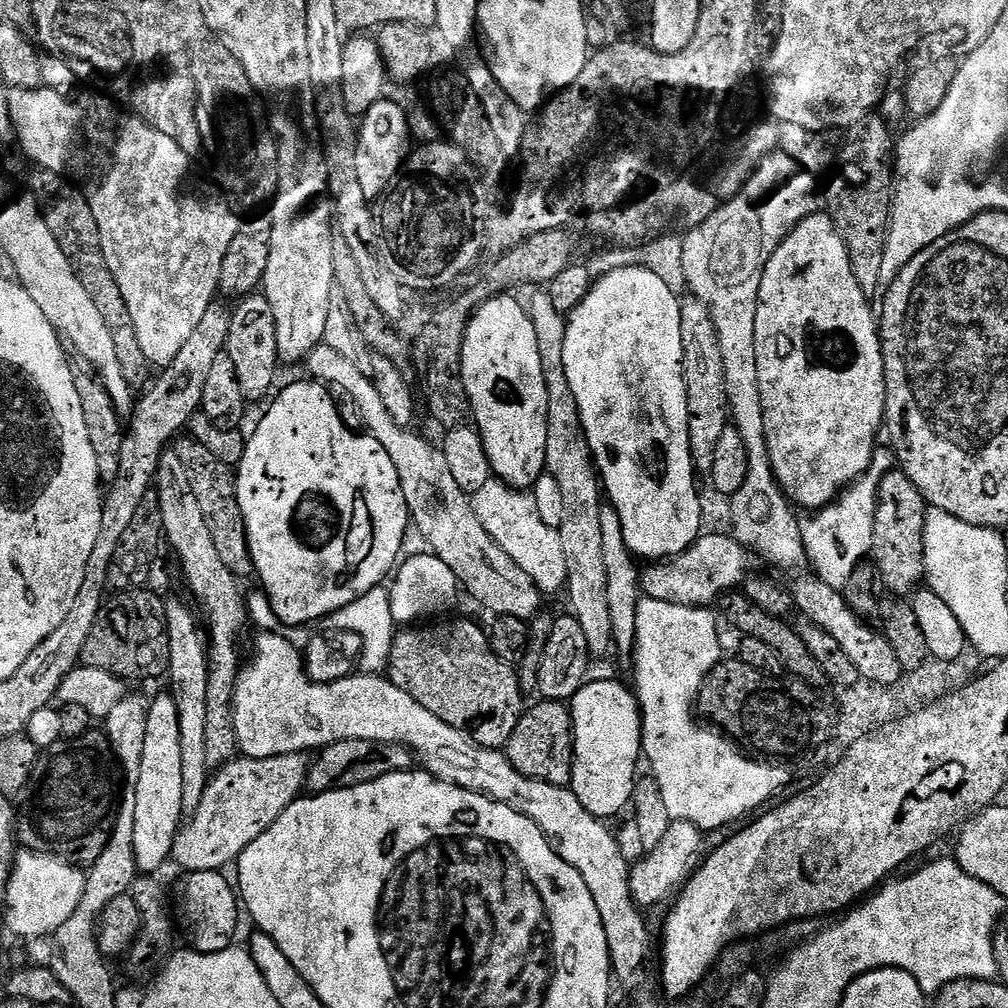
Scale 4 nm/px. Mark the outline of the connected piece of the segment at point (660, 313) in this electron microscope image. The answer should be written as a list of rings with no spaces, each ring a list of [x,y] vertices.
[[[628,268],[616,270],[597,279],[586,298],[566,318],[566,346],[562,350],[562,362],[566,366],[566,382],[570,382],[570,390],[574,390],[574,402],[578,402],[578,414],[582,418],[584,433],[592,451],[592,459],[596,461],[596,470],[602,481],[603,491],[610,499],[611,507],[616,509],[622,522],[622,534],[633,557],[644,559],[644,562],[659,562],[669,556],[677,556],[688,549],[702,535],[701,507],[699,505],[698,473],[692,462],[690,446],[690,430],[688,429],[688,407],[686,406],[686,382],[684,381],[684,351],[682,350],[682,310],[681,297],[670,292],[665,282],[650,270],[644,268]]]

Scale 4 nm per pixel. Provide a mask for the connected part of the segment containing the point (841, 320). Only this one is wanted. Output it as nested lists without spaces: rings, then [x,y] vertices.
[[[827,214],[808,216],[787,236],[774,250],[770,262],[766,262],[766,270],[762,274],[762,286],[758,290],[758,314],[754,318],[754,350],[758,358],[758,390],[762,394],[762,414],[766,426],[766,446],[772,469],[776,475],[776,483],[797,509],[819,510],[831,504],[843,493],[848,485],[862,475],[870,462],[872,454],[878,447],[876,435],[881,435],[884,424],[884,355],[880,345],[878,320],[874,308],[868,305],[869,297],[858,286],[858,278],[854,278],[854,270],[850,266],[850,258],[846,246],[840,237],[840,231],[834,226],[832,217]]]

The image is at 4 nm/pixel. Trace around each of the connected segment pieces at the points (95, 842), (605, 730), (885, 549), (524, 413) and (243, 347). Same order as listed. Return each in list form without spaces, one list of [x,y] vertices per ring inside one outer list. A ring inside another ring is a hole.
[[[90,730],[85,736],[80,737],[79,740],[62,739],[59,740],[53,748],[41,751],[36,762],[36,768],[32,772],[30,787],[27,789],[23,800],[24,808],[22,804],[16,821],[17,841],[19,841],[27,851],[56,856],[59,860],[65,860],[67,864],[73,864],[75,868],[81,870],[91,868],[94,862],[98,862],[98,854],[102,854],[102,850],[106,850],[106,842],[110,842],[110,834],[116,825],[116,809],[118,807],[118,761],[116,755],[112,753],[112,743],[108,741],[107,735],[100,730]]]
[[[614,680],[585,683],[570,701],[572,713],[573,757],[571,789],[583,808],[596,817],[608,820],[629,807],[637,774],[636,766],[643,751],[643,720],[635,693]]]
[[[893,470],[886,474],[886,478],[882,478],[882,482],[876,491],[876,509],[874,510],[874,542],[872,543],[872,551],[870,553],[871,563],[876,569],[876,574],[881,585],[884,584],[889,588],[887,590],[893,597],[908,598],[913,595],[921,587],[924,580],[924,531],[926,530],[926,518],[924,513],[926,505],[924,503],[924,495],[914,486],[914,482],[910,482],[910,478],[906,478],[906,474],[899,470]]]
[[[496,296],[472,315],[464,334],[460,369],[472,403],[474,424],[486,446],[495,479],[528,490],[546,472],[548,403],[534,322],[527,307],[514,297]]]
[[[264,295],[245,296],[235,305],[226,351],[230,362],[234,362],[234,374],[238,374],[238,386],[245,401],[264,399],[267,401],[273,391],[272,383],[276,380],[276,367],[281,367],[282,361],[278,350],[278,330],[274,322],[274,310]]]

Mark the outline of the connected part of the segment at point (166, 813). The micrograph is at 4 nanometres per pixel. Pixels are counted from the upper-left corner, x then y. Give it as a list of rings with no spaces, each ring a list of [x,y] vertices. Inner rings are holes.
[[[164,694],[164,696],[158,697],[156,701],[153,699],[151,703],[149,703],[148,705],[148,717],[146,718],[146,747],[144,747],[142,753],[142,766],[140,767],[140,777],[138,778],[138,790],[136,791],[136,801],[134,802],[134,858],[136,859],[137,869],[139,869],[141,873],[156,874],[156,871],[158,871],[164,863],[169,863],[172,854],[172,847],[174,846],[174,842],[176,841],[176,834],[180,831],[182,827],[182,819],[180,820],[180,816],[183,817],[184,815],[184,803],[182,802],[182,738],[180,737],[180,731],[178,730],[178,706],[174,702],[174,698],[170,694]]]

